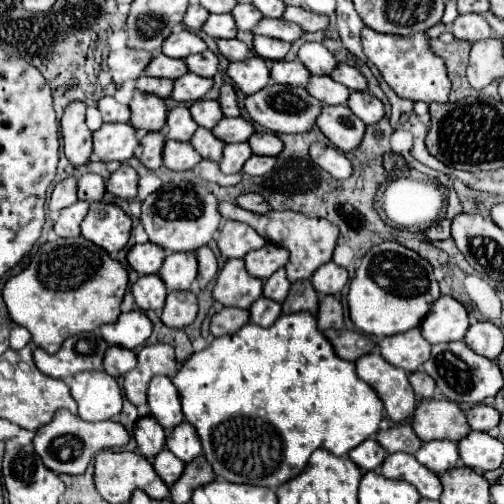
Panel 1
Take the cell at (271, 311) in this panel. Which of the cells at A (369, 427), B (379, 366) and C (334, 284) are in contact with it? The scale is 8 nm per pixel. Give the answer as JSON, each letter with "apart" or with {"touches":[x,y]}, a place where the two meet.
{"A":{"touches":[265,326]},"B":"apart","C":"apart"}

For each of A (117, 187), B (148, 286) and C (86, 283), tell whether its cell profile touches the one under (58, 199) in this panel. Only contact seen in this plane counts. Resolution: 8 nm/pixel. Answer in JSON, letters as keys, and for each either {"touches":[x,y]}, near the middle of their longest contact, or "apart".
{"A":"apart","B":"apart","C":"apart"}

